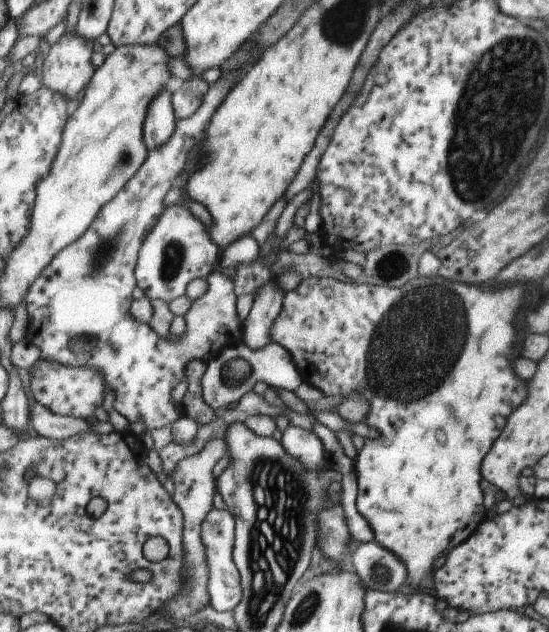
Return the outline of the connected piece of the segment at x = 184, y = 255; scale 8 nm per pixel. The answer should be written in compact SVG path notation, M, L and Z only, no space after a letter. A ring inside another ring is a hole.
M183 204L169 206L161 214L161 218L157 220L141 246L134 273L136 286L143 290L147 299L161 300L169 304L175 298L186 294L187 285L192 280L197 278L206 279L211 274L211 270L216 270L213 267L213 260L219 262L219 248L209 238L207 228Z

